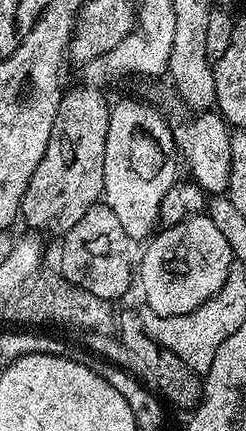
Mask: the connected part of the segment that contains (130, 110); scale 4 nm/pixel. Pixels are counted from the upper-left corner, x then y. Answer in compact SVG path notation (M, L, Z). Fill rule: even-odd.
M122 100L110 109L108 138L104 142L104 203L116 214L124 234L132 242L146 242L159 227L158 215L164 194L179 179L174 129L150 104Z

